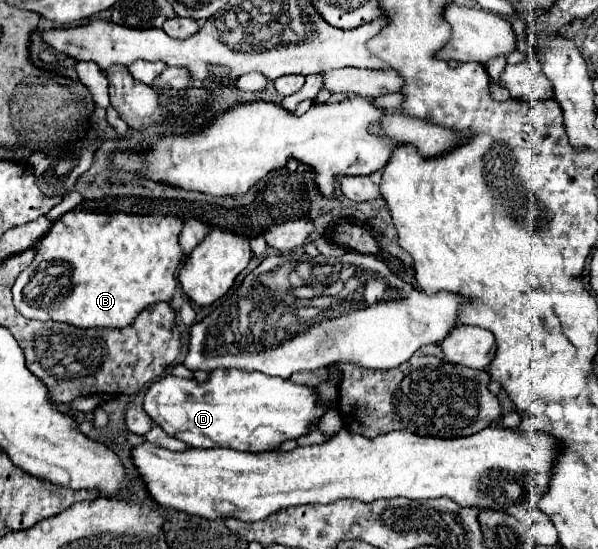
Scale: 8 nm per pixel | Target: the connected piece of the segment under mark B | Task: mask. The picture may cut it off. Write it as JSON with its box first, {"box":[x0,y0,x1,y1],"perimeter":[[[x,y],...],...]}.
{"box":[16,211,182,329],"perimeter":[[[68,211],[66,215],[62,215],[58,221],[52,223],[50,231],[40,239],[40,243],[36,245],[36,259],[32,261],[32,265],[28,269],[24,269],[18,279],[16,279],[16,309],[22,313],[22,315],[30,315],[32,313],[32,319],[38,319],[38,321],[62,321],[62,323],[70,323],[74,327],[82,327],[82,329],[88,329],[88,327],[110,327],[110,329],[116,329],[116,327],[128,327],[136,315],[140,311],[144,311],[146,307],[150,305],[156,305],[156,303],[170,303],[172,297],[174,297],[174,289],[176,289],[176,267],[180,263],[180,257],[182,257],[182,249],[178,245],[178,235],[182,231],[182,219],[180,217],[174,217],[174,215],[126,215],[126,213],[86,213],[86,211]]]}

